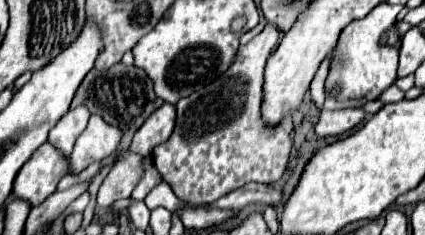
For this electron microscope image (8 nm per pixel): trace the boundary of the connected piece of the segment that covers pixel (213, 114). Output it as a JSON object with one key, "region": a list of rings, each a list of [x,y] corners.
{"region":[[[266,26],[246,46],[240,46],[236,62],[220,78],[176,104],[176,128],[168,142],[154,148],[152,162],[182,202],[206,206],[250,182],[272,184],[288,168],[292,116],[284,116],[276,126],[266,126],[260,116],[264,66],[278,38],[278,28]]]}

